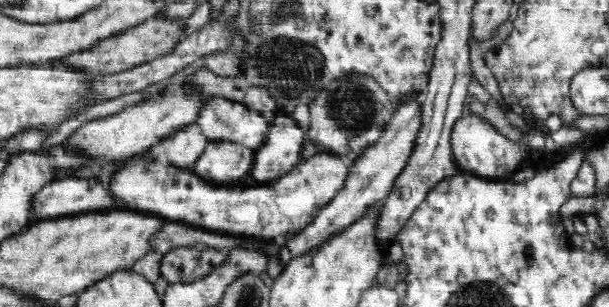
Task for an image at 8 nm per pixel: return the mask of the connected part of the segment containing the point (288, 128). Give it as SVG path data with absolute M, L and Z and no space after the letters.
M288 114L276 115L264 145L256 151L250 179L270 182L302 163L305 131Z

